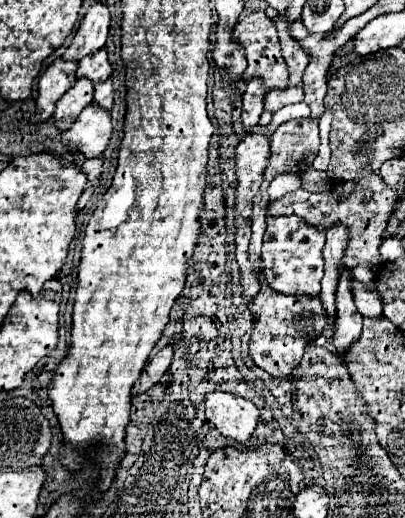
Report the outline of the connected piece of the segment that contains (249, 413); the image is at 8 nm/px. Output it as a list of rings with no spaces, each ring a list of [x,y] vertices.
[[[210,392],[206,396],[206,418],[220,430],[220,434],[236,442],[246,442],[252,436],[260,414],[246,398],[226,392]]]

